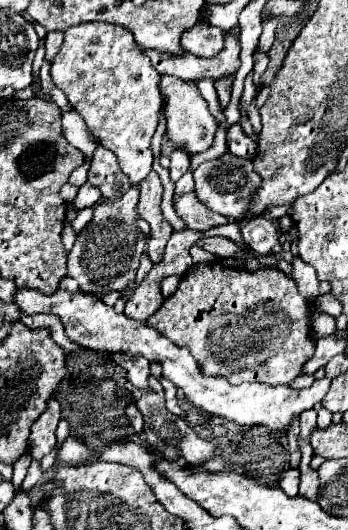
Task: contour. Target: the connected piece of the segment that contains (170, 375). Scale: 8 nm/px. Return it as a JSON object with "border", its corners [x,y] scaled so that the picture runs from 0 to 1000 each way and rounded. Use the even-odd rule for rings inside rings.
{"border":[[[63,543],[46,551],[46,574],[69,592],[109,592],[138,589],[172,596],[190,634],[259,660],[276,664],[351,664],[379,672],[414,672],[420,679],[448,679],[466,691],[466,709],[489,717],[500,728],[511,728],[534,755],[552,758],[563,770],[580,770],[603,781],[655,789],[695,804],[764,804],[782,815],[822,819],[833,811],[833,800],[845,789],[862,785],[862,777],[897,770],[908,758],[920,758],[948,728],[943,713],[908,717],[891,732],[851,736],[828,725],[816,728],[770,728],[770,725],[718,725],[701,721],[690,728],[667,728],[638,709],[586,709],[575,691],[563,687],[557,672],[540,664],[540,657],[511,657],[471,634],[460,634],[443,619],[431,619],[420,608],[397,608],[379,600],[362,600],[356,592],[333,592],[322,577],[305,577],[293,566],[276,566],[276,558],[253,558],[236,551],[201,555],[190,547],[161,547],[155,555],[121,555],[86,543]]]}

